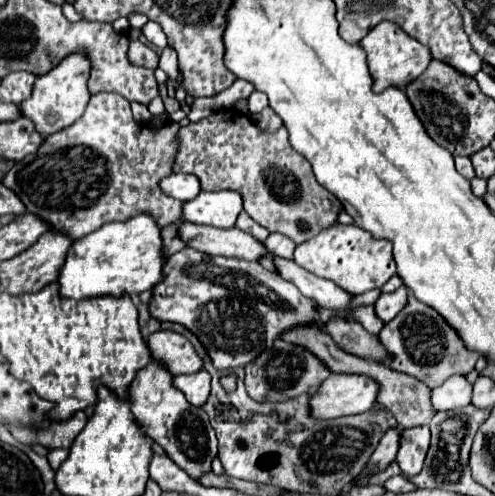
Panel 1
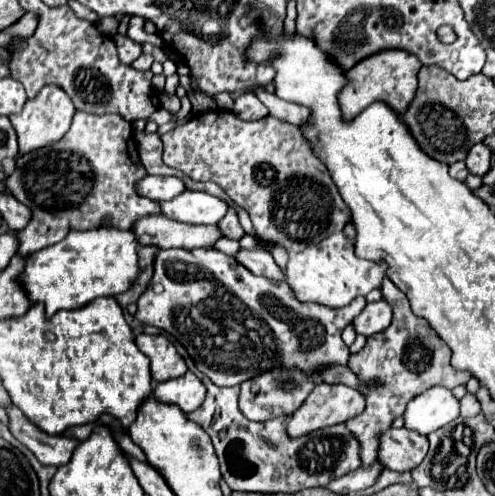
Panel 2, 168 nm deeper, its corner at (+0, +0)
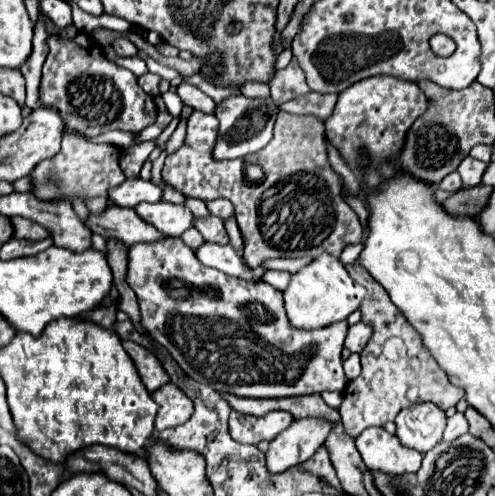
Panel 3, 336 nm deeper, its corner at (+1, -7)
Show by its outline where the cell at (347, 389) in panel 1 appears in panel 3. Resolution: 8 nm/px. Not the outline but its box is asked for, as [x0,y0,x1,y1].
[266,420,328,474]

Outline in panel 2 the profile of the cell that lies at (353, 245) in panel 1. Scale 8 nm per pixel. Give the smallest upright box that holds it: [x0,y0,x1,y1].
[285,231,389,307]

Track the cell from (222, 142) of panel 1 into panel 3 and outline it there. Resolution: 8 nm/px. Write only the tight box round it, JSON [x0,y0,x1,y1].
[162,112,364,268]

